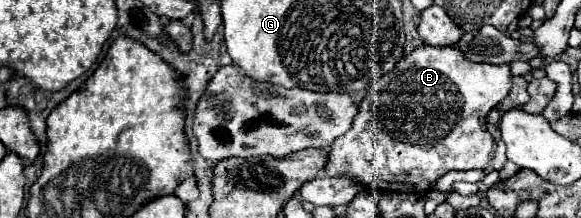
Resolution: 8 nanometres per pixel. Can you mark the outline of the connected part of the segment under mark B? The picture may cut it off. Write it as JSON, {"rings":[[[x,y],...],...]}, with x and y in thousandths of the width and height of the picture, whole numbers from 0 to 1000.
{"rings":[[[718,211],[707,248],[680,294],[680,321],[673,321],[673,339],[663,339],[639,394],[639,523],[632,523],[632,550],[625,560],[614,560],[611,541],[604,596],[573,651],[570,725],[559,771],[563,807],[583,817],[590,798],[601,798],[645,881],[704,890],[701,844],[745,844],[762,798],[780,780],[838,771],[849,697],[849,624],[838,596],[835,541],[845,495],[852,495],[876,431],[880,367],[883,349],[876,330],[876,294],[821,294],[797,266],[797,248],[776,211]]]}

